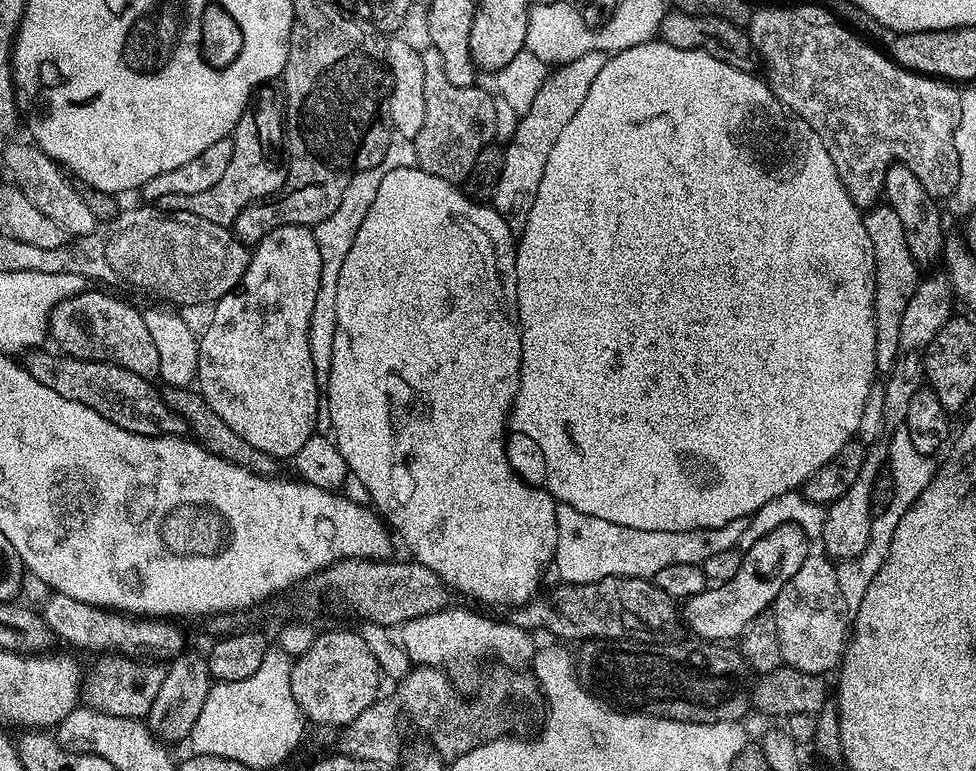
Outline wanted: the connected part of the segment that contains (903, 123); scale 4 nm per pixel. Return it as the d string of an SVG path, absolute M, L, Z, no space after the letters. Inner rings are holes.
M757 7L752 14L752 23L748 25L746 32L752 39L752 46L755 55L768 67L767 83L770 85L772 93L784 103L789 112L801 116L807 124L820 135L826 150L830 150L830 158L834 158L834 166L838 170L838 178L842 178L842 186L850 194L850 198L861 210L868 210L881 199L884 190L884 179L886 170L891 164L905 164L914 170L914 178L918 178L926 186L926 190L931 196L937 198L947 198L958 186L958 150L954 150L954 130L958 126L960 117L960 92L952 89L951 83L945 82L940 78L920 75L916 72L909 72L900 67L896 62L883 56L879 47L873 46L867 39L861 38L851 27L845 26L839 19L831 18L828 20L829 13L824 10L815 12L812 8L759 8ZM861 96L864 105L861 108L844 108L847 100L856 100Z

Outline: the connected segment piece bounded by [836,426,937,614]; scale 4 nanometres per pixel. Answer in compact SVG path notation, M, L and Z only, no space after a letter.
M901 426L895 429L891 435L892 437L886 440L888 450L886 464L896 483L894 498L890 502L890 506L886 506L886 510L873 515L870 542L866 542L866 550L862 550L862 554L858 554L852 560L842 560L836 564L838 590L842 590L845 609L852 614L855 614L858 606L862 606L862 600L866 598L866 590L870 590L870 582L874 582L874 576L886 562L886 558L890 554L890 542L894 538L894 530L898 530L898 522L902 522L902 514L906 514L906 510L922 494L922 490L926 490L926 486L930 486L933 476L936 475L937 465L934 463L933 457L922 454L922 450L914 447L914 442L910 442L907 427Z

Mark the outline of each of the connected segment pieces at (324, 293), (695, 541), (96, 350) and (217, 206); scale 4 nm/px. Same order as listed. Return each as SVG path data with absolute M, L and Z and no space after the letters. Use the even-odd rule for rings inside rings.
M393 138L386 150L386 158L382 158L382 162L370 170L356 172L354 178L350 178L342 194L342 202L338 202L334 214L315 225L318 254L322 254L322 278L318 302L314 302L314 314L310 314L310 358L314 361L314 374L321 390L328 387L330 362L334 359L334 330L338 322L338 274L342 274L342 262L346 262L346 254L350 254L350 246L354 246L354 234L358 234L358 226L362 226L362 218L366 218L366 210L370 210L370 205L374 202L374 194L378 194L378 182L382 182L390 170L414 167L417 167L415 143Z
M557 503L558 542L554 557L554 572L561 576L564 584L589 584L611 576L635 576L637 578L655 578L658 570L666 566L678 566L678 562L703 565L706 558L730 550L739 545L742 534L746 534L748 520L726 522L714 530L694 530L693 532L667 532L666 530L630 530L630 526L618 526L618 522L605 522L603 518L594 518L594 514L582 514L574 506Z
M91 290L67 296L54 306L52 317L48 319L48 330L51 339L56 339L61 344L59 347L74 358L117 364L149 378L160 375L158 350L154 346L154 338L150 338L150 330L146 330L144 312L116 296Z
M261 86L256 89L248 102L248 111L236 124L232 133L234 154L230 158L230 166L226 166L226 174L210 190L202 190L202 194L170 194L163 196L158 206L164 212L189 212L198 214L215 224L235 225L238 214L250 202L261 200L264 196L272 196L282 186L288 173L286 167L286 104L281 93L272 86Z

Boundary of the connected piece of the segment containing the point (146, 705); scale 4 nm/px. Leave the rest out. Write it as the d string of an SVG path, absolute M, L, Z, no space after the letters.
M106 652L95 657L92 669L87 669L82 680L83 707L93 708L102 714L114 714L118 718L144 720L158 698L158 690L168 673L163 663L147 658L124 656L120 652Z

